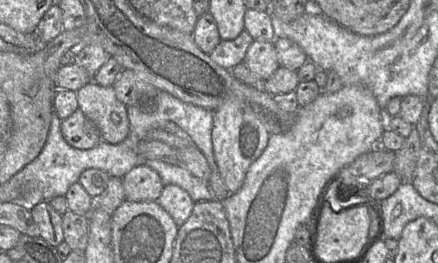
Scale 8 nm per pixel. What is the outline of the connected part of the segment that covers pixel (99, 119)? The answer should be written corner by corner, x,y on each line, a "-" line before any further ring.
93,81
76,91
80,110
98,129
103,141
117,144
125,140
129,134
127,106
116,96
112,86
103,87

